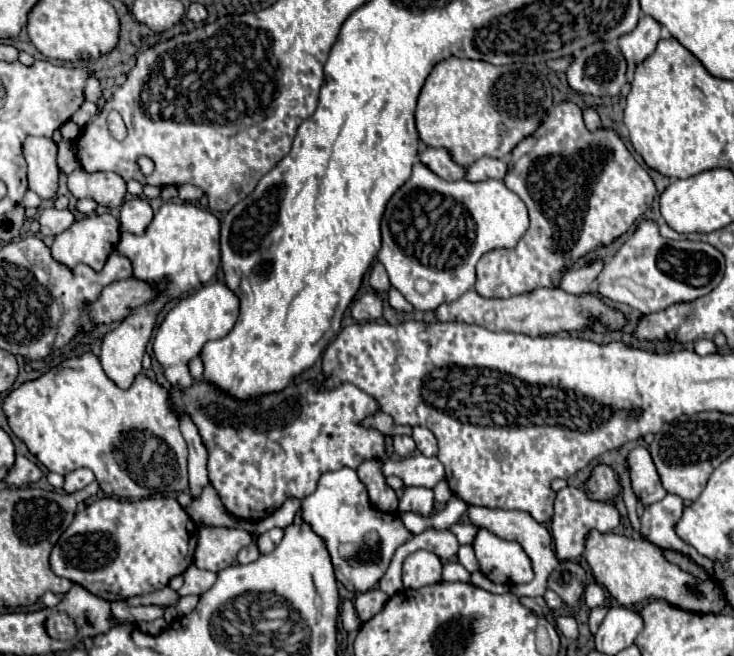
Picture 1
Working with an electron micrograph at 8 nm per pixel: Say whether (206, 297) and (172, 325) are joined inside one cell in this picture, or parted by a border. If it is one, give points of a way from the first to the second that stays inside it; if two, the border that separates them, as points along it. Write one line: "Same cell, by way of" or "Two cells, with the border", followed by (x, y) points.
Same cell, by way of (182, 309)

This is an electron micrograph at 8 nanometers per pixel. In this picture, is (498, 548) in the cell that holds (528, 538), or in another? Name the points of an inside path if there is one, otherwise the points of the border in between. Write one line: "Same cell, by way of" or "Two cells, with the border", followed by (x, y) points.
Two cells, with the border (479, 528), (492, 531), (492, 533), (495, 533), (502, 539), (520, 543), (528, 557), (530, 557), (534, 570), (532, 581), (526, 584), (510, 586)

